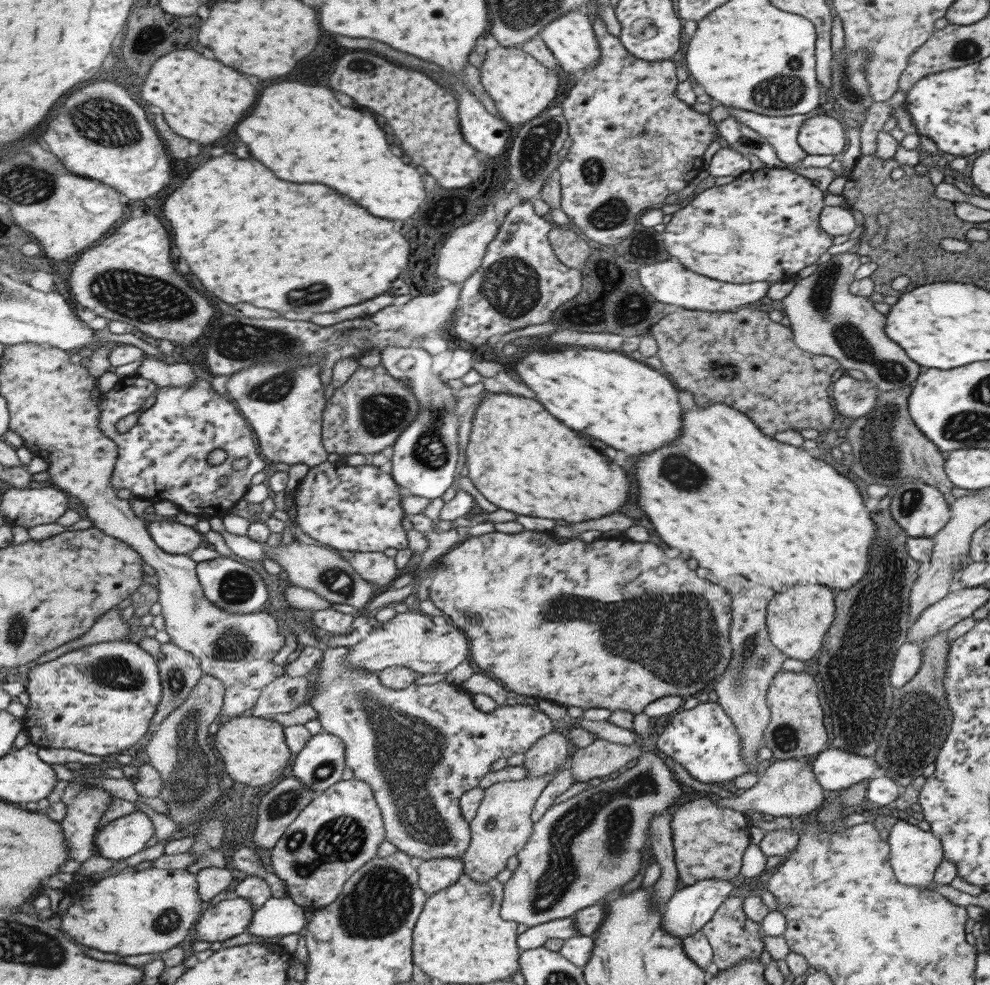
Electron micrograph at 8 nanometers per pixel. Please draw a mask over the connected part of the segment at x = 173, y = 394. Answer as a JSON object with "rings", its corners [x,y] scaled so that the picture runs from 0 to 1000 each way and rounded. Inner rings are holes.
{"rings":[[[138,380],[119,385],[117,391],[100,403],[101,434],[106,443],[113,445],[121,453],[121,464],[117,476],[114,478],[113,493],[115,495],[129,495],[133,504],[152,509],[170,508],[179,513],[183,519],[198,524],[223,524],[223,520],[231,518],[249,497],[254,483],[266,477],[266,467],[260,467],[260,459],[256,455],[254,437],[247,426],[241,422],[237,412],[229,408],[223,400],[213,393],[211,388],[199,385],[194,393],[163,393],[149,384]],[[140,420],[139,426],[126,440],[118,438],[118,428]],[[213,457],[225,457],[228,466],[220,472],[211,472],[207,464]],[[247,464],[252,467],[245,478],[235,478],[233,469],[238,465]],[[229,481],[229,490],[225,494],[219,492],[221,483]]]}

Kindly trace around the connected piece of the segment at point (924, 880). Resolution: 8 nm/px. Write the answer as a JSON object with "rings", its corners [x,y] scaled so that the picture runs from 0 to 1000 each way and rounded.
{"rings":[[[908,831],[897,842],[895,856],[898,858],[898,876],[906,895],[916,899],[939,901],[942,886],[953,874],[947,850],[928,842],[925,837]]]}

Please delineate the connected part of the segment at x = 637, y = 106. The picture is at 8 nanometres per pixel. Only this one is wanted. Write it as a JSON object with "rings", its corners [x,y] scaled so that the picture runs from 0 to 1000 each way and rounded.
{"rings":[[[600,17],[596,25],[605,46],[606,61],[582,76],[583,82],[565,106],[577,148],[573,150],[573,157],[565,161],[562,175],[567,215],[592,244],[617,250],[625,248],[639,236],[645,217],[657,209],[668,207],[676,197],[690,193],[709,175],[708,158],[723,141],[724,134],[716,118],[700,113],[681,95],[685,82],[682,66],[676,60],[645,61],[631,51],[623,38],[612,31],[605,17]]]}

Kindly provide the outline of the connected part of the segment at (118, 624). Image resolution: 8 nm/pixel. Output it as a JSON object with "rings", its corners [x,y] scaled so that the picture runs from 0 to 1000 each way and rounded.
{"rings":[[[116,617],[107,622],[105,626],[102,626],[95,638],[90,640],[90,643],[86,643],[83,647],[70,651],[69,654],[52,660],[43,666],[39,666],[34,673],[41,675],[52,672],[66,664],[70,664],[70,662],[94,654],[101,654],[101,652],[129,651],[130,645],[128,645],[128,642],[130,642],[130,634],[122,629],[122,621]]]}

